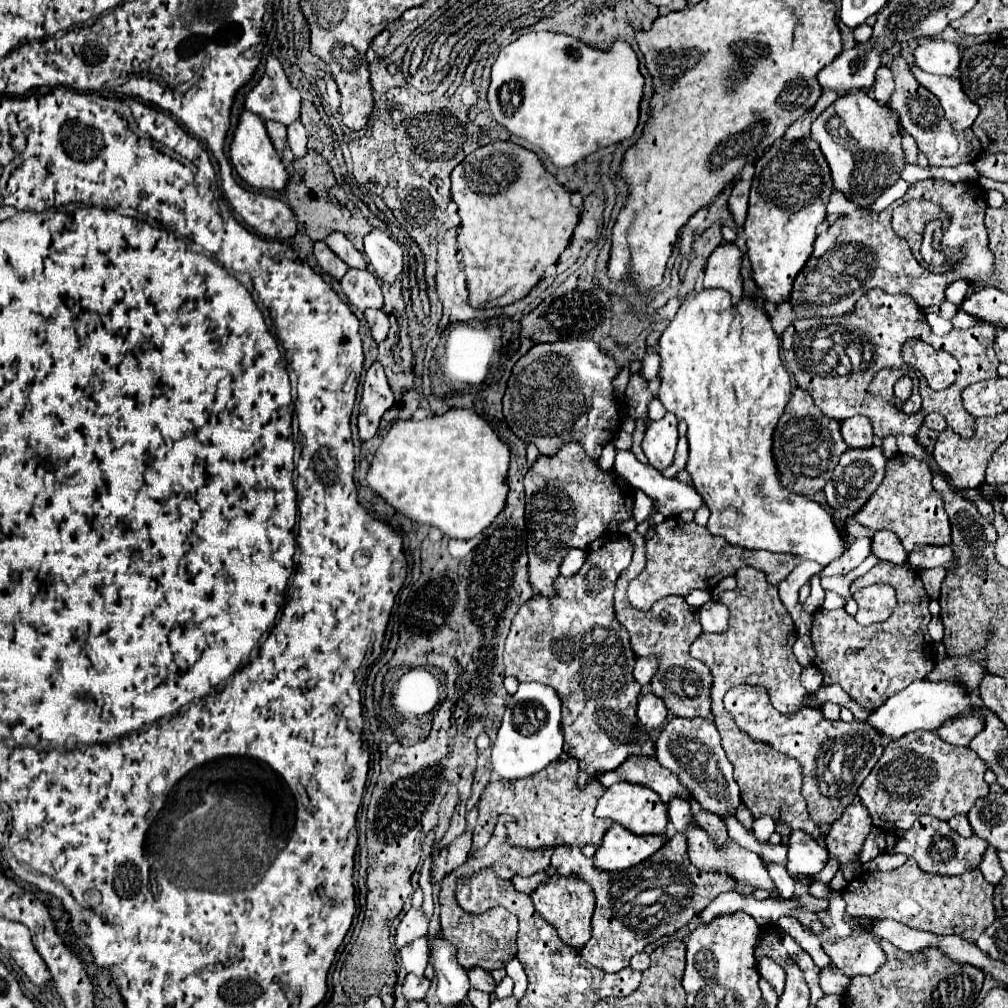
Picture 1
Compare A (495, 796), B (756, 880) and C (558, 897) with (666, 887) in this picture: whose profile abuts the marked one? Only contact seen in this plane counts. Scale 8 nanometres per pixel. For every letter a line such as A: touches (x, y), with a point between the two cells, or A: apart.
A: touches (567, 845)
B: touches (702, 869)
C: touches (583, 881)

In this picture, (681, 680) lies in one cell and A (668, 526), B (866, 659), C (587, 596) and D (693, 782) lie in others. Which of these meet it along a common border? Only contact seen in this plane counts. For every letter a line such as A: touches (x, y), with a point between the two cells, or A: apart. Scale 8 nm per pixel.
A: touches (635, 577)
B: apart
C: touches (612, 599)
D: touches (683, 717)

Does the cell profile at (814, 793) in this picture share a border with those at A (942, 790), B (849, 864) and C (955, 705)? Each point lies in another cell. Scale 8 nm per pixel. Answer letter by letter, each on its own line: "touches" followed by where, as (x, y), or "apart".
A: touches (870, 771)
B: touches (843, 811)
C: touches (875, 731)

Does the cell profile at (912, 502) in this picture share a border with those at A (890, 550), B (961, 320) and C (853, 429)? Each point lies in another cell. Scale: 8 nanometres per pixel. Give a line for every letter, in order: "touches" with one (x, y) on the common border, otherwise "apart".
A: touches (897, 537)
B: apart
C: apart

